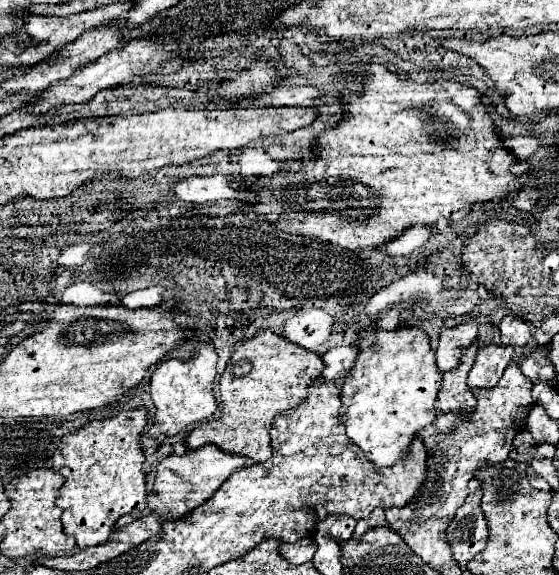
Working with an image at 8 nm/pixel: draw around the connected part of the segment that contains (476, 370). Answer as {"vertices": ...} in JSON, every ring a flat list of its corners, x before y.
{"vertices":[[495,344,483,346,477,352,477,358,469,372,469,378,467,378,469,388,471,390,493,388,499,382,503,370,509,366,511,354,513,354,513,346,495,346]]}

